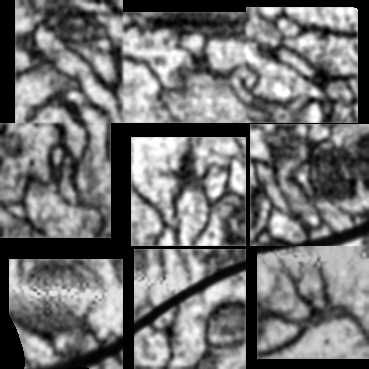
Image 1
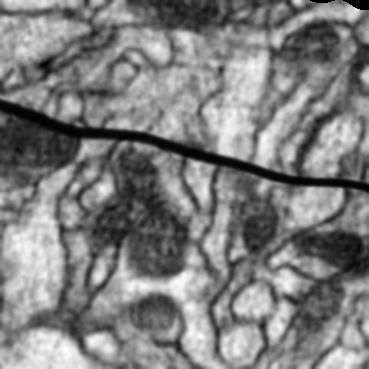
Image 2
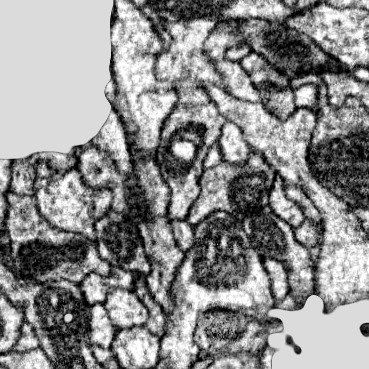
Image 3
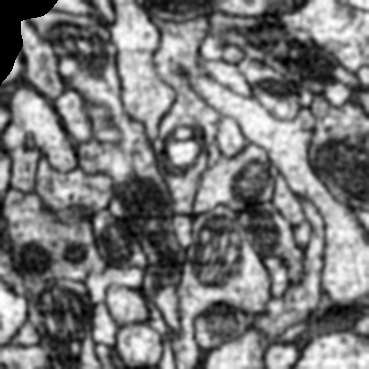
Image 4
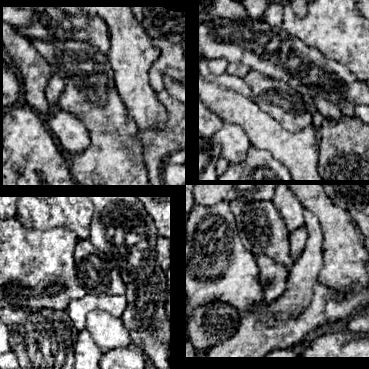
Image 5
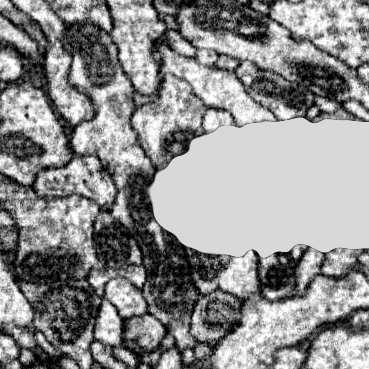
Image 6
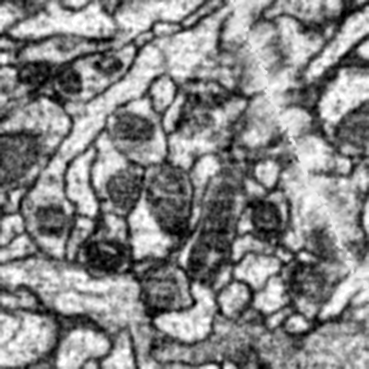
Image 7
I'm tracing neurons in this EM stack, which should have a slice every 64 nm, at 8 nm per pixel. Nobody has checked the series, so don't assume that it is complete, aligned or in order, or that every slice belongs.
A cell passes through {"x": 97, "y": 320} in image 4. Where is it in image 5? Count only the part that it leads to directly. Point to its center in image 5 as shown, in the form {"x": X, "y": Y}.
{"x": 87, "y": 351}

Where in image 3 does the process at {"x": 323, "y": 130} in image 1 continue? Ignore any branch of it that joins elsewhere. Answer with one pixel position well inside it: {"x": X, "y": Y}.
{"x": 306, "y": 97}

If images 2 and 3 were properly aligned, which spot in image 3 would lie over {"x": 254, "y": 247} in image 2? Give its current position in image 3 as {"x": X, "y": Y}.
{"x": 126, "y": 257}

